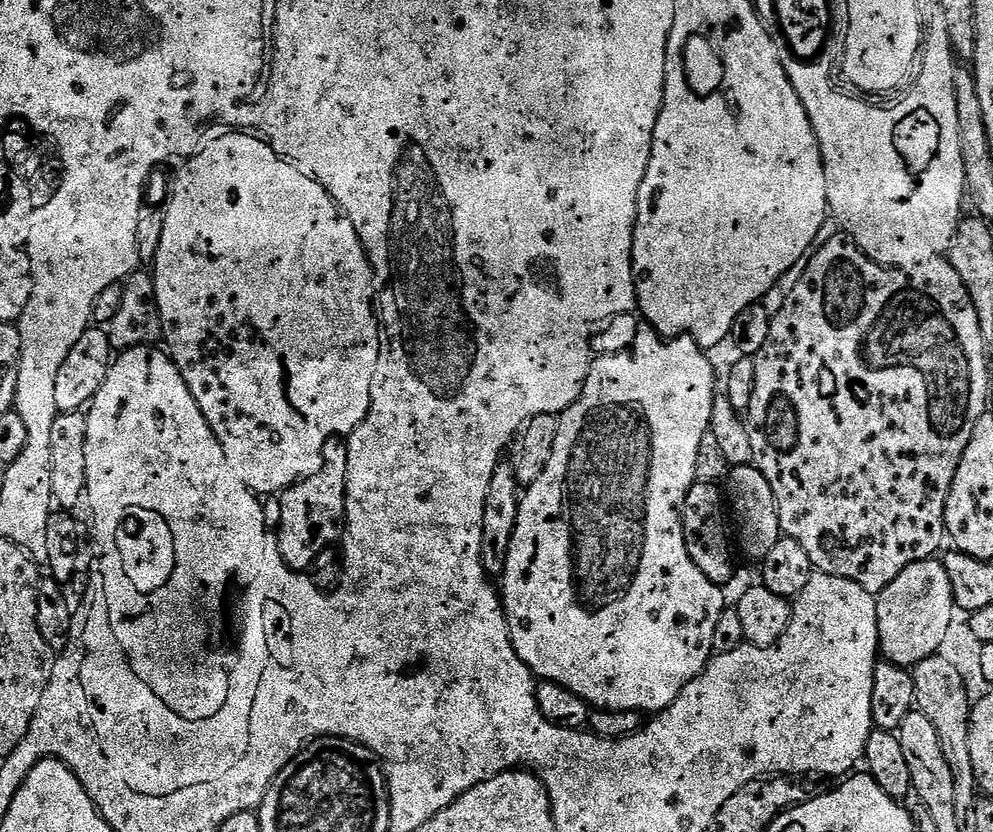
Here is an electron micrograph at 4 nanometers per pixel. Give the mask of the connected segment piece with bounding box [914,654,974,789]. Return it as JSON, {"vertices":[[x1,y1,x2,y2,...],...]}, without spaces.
{"vertices":[[939,654,926,658,921,664,915,665,916,703,919,711,934,722,934,730,938,730,938,738,942,741,942,754,946,754,946,762,950,762,950,770,956,775,956,783,961,789,973,787,970,762,970,746,968,745,968,724,972,720,974,707,973,697,968,697,970,684,963,680,958,668,946,662]]}

